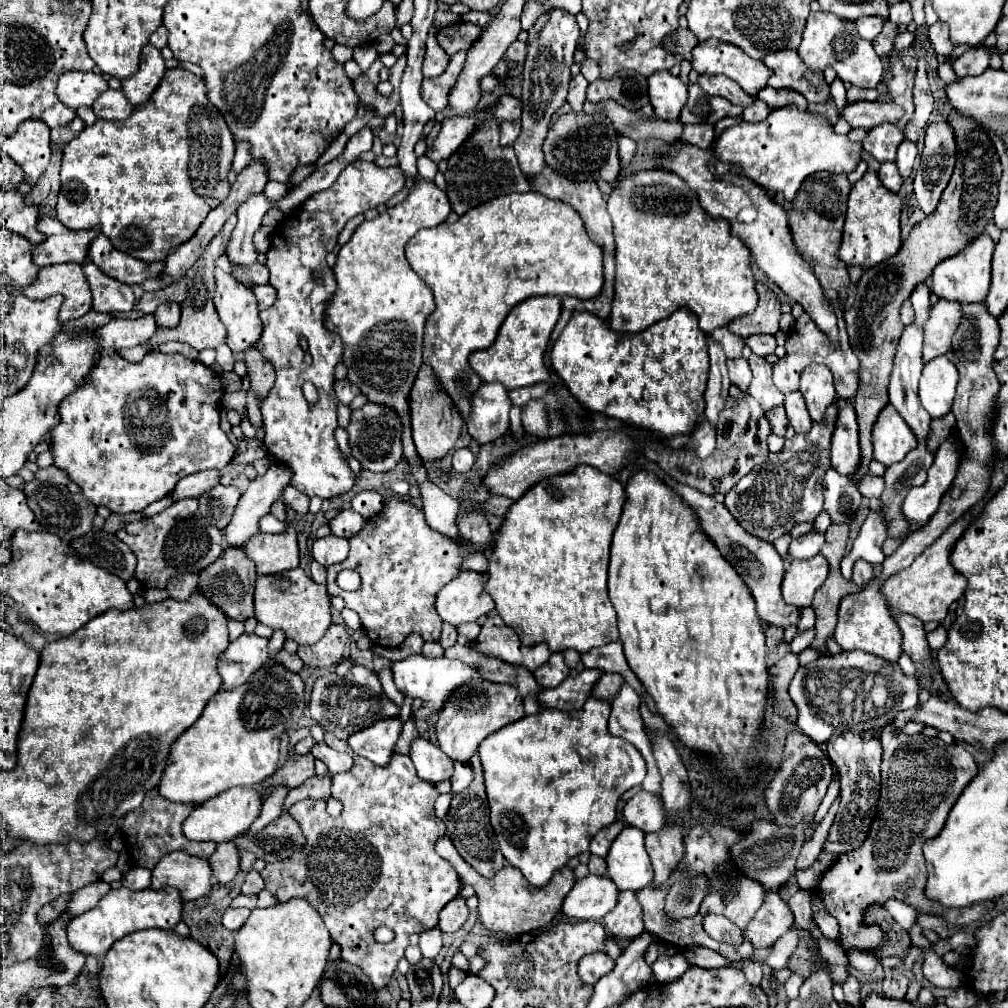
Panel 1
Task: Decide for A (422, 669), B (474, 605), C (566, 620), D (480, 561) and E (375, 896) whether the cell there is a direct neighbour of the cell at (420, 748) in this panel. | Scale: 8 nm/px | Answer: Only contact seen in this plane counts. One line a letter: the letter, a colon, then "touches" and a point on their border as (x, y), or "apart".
A: apart
B: apart
C: apart
D: apart
E: touches (417, 774)

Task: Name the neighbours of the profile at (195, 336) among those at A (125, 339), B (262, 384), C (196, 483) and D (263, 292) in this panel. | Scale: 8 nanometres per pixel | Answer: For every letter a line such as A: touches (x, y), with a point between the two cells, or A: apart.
A: touches (152, 337)
B: apart
C: apart
D: apart

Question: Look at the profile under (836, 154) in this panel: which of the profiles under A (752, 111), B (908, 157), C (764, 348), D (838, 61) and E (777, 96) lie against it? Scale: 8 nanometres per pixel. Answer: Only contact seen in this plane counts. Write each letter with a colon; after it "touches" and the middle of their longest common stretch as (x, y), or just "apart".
A: touches (757, 121)
B: apart
C: apart
D: apart
E: touches (790, 106)

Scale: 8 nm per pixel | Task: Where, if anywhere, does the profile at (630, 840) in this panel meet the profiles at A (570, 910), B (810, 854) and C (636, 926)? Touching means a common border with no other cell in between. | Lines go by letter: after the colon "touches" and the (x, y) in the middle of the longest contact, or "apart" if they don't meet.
A: touches (613, 882)
B: apart
C: touches (627, 889)

